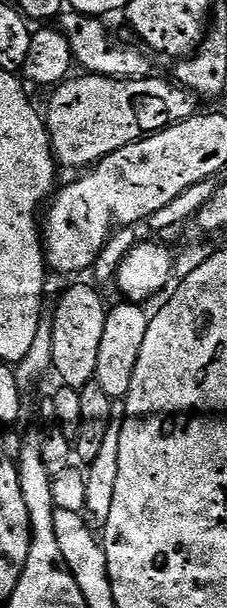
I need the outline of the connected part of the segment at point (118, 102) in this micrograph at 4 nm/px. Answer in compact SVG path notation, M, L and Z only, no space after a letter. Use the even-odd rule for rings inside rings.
M97 75L81 76L67 79L57 86L53 90L54 98L50 101L50 110L45 110L44 113L50 147L59 166L67 165L70 169L79 168L78 170L93 166L109 153L120 151L120 147L128 147L134 141L141 141L143 137L158 133L168 125L175 125L195 116L195 94L179 87L173 80L165 81L157 75L151 75L144 81L118 81L114 77Z

